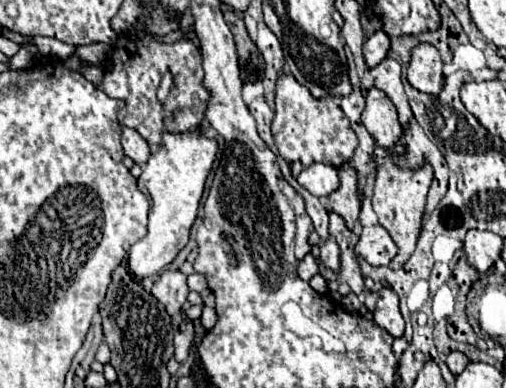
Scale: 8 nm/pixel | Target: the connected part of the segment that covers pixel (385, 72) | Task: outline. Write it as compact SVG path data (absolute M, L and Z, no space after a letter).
M385 57L377 67L371 67L367 73L371 75L375 87L381 89L381 91L393 101L393 105L397 107L401 125L407 127L407 121L409 121L409 117L411 117L413 113L411 113L411 107L409 107L409 103L407 103L407 95L405 95L405 91L403 91L401 65L399 65L399 61L391 59L391 57Z

